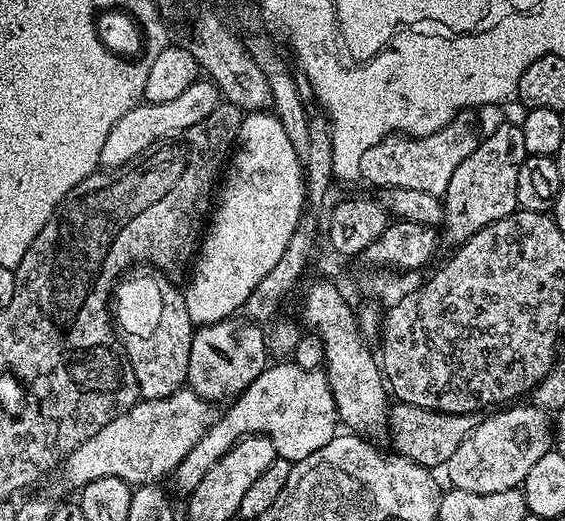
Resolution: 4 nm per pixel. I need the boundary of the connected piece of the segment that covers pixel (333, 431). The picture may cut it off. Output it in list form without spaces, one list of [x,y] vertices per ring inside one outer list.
[[[275,362],[266,368],[256,380],[250,384],[239,396],[226,407],[227,413],[220,415],[212,424],[211,429],[203,435],[201,439],[181,458],[181,462],[171,473],[170,483],[175,483],[175,488],[182,494],[189,494],[209,474],[209,470],[217,461],[225,455],[243,436],[254,436],[256,434],[267,436],[269,442],[273,442],[276,456],[285,458],[292,462],[309,458],[309,454],[317,454],[321,446],[329,443],[337,435],[337,425],[339,424],[339,415],[335,409],[335,399],[331,393],[331,387],[327,381],[326,371],[314,368],[305,370],[293,362]]]

